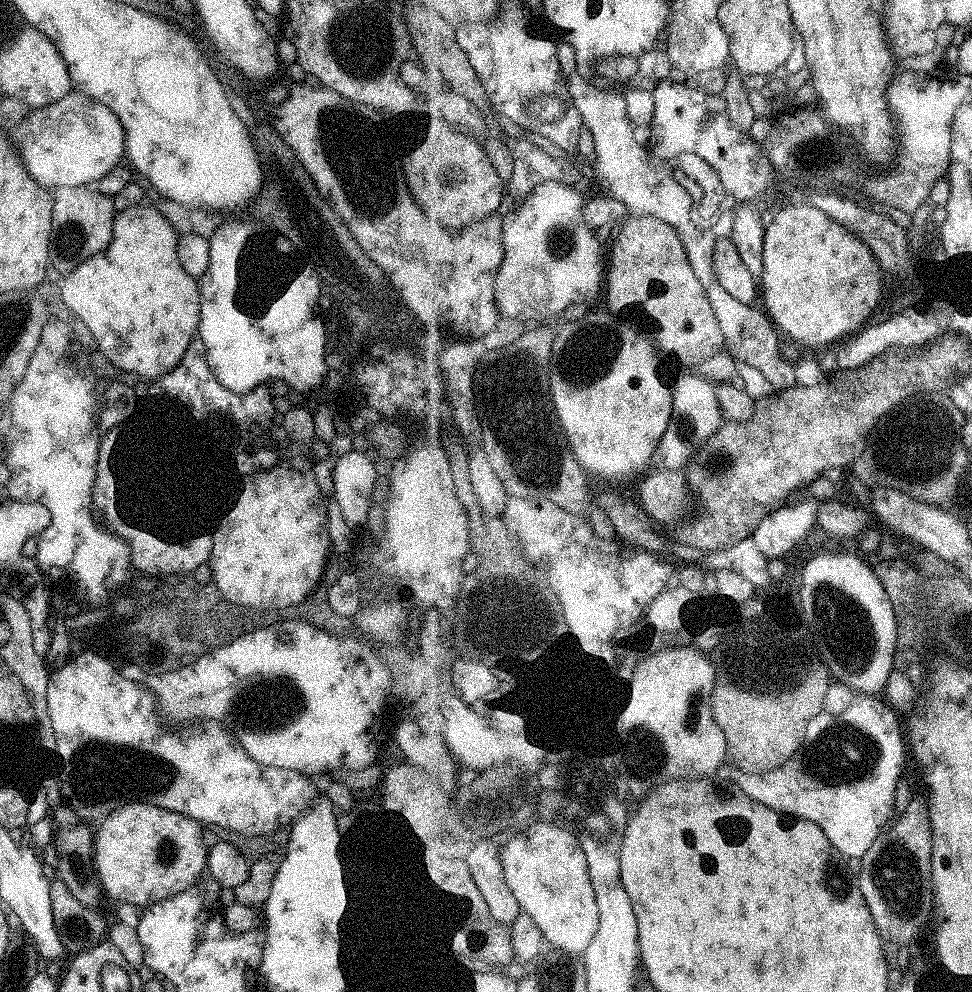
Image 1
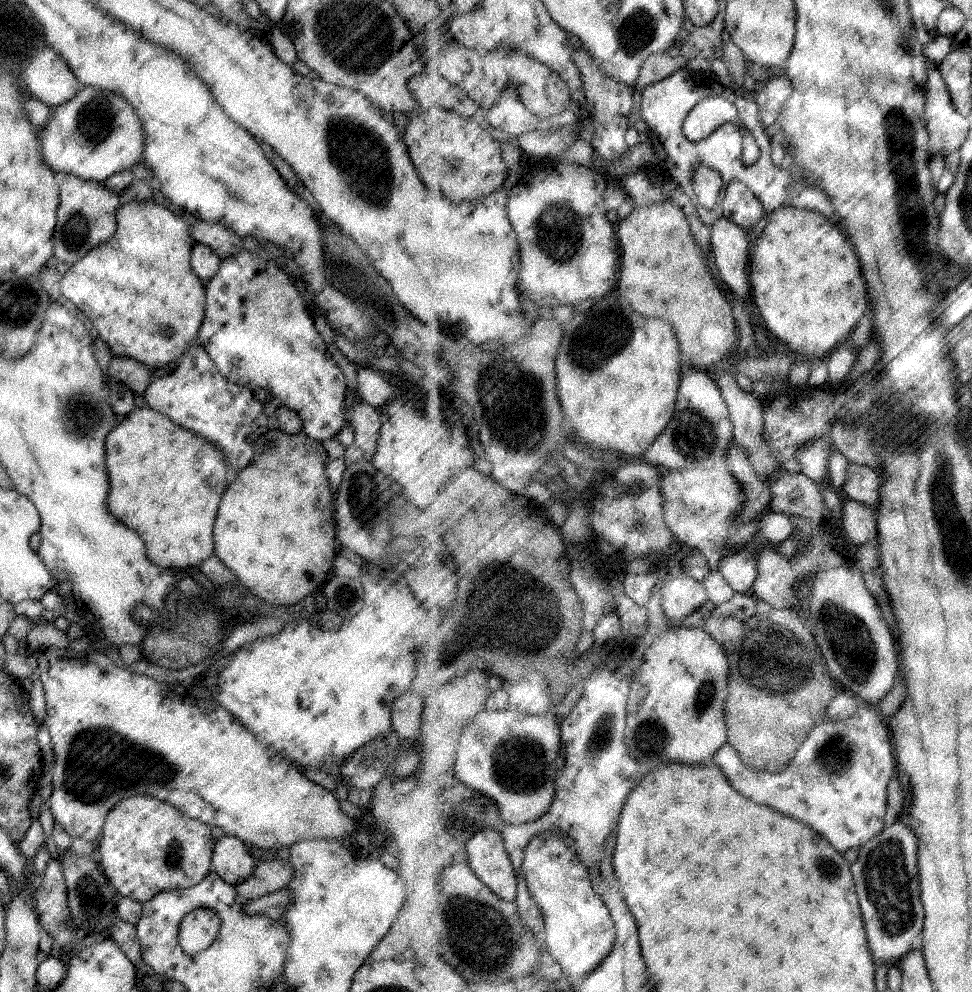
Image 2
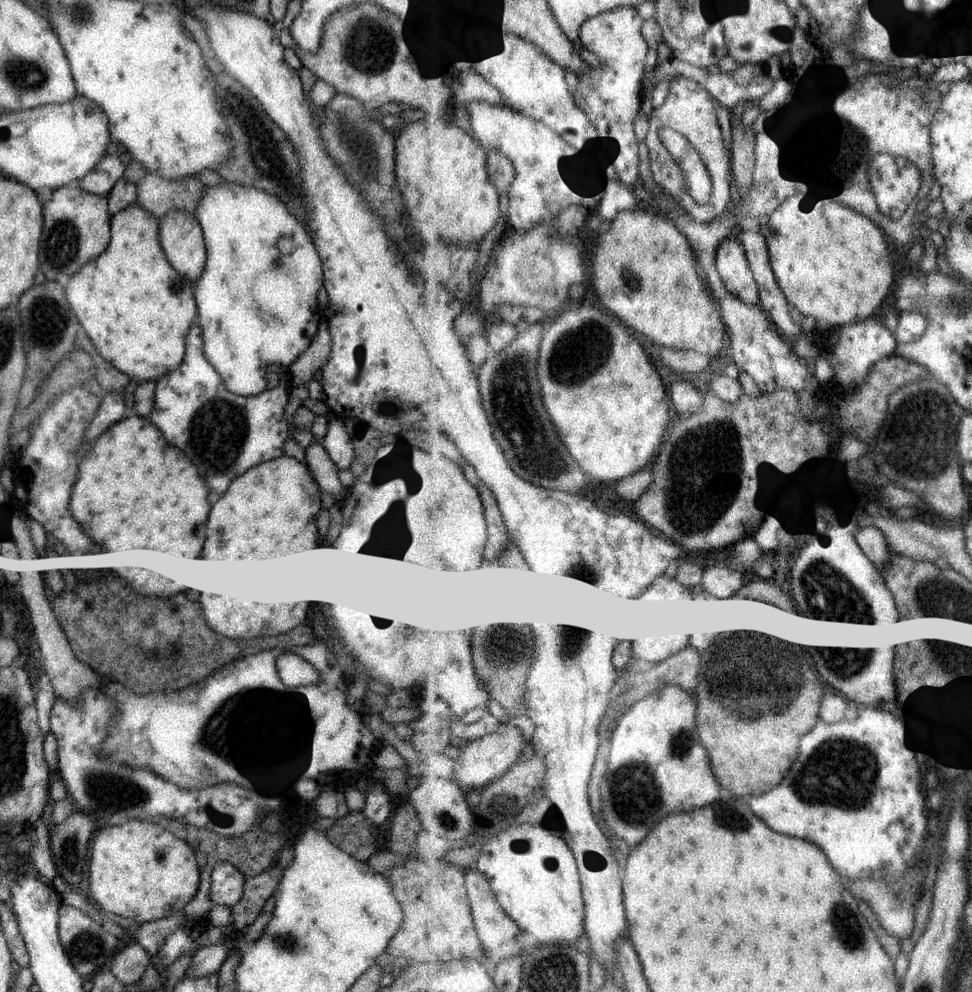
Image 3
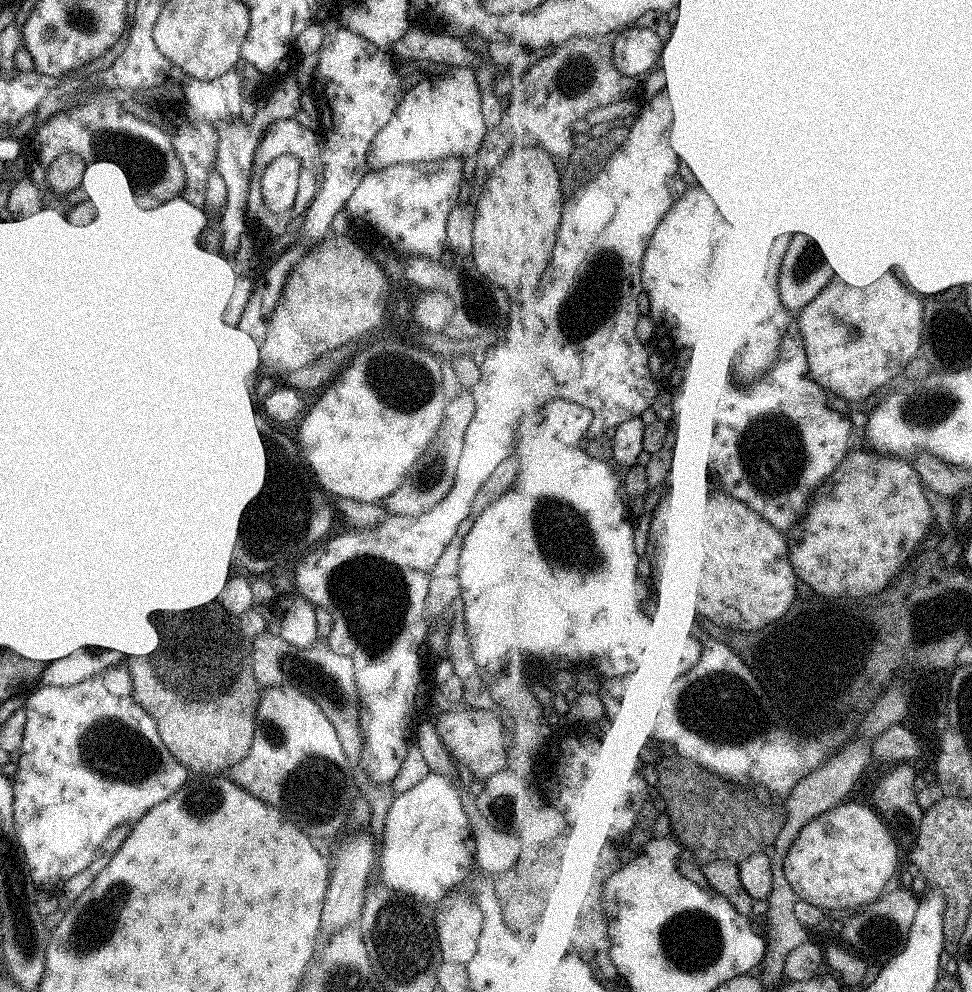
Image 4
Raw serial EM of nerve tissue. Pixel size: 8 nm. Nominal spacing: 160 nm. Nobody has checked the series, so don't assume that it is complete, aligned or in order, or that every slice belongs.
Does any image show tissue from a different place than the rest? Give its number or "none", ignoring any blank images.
none

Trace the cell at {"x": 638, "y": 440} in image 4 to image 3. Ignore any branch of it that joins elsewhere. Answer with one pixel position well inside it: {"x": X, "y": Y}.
{"x": 338, "y": 444}

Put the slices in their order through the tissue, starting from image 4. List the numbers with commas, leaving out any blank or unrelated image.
4, 3, 1, 2

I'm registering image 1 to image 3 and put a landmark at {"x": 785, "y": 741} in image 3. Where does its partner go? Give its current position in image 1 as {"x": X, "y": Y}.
{"x": 786, "y": 725}

